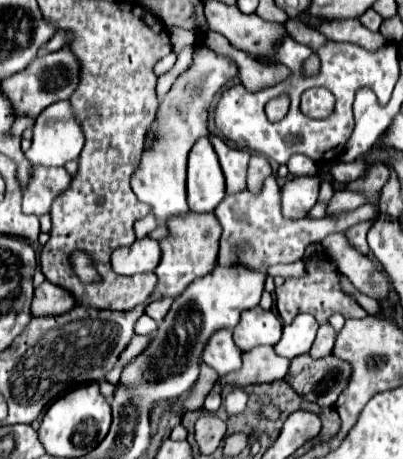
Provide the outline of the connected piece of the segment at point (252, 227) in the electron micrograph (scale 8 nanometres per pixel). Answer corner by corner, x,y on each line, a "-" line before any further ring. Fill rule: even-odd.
270,177
266,179
266,187
262,187
262,195
250,195
250,191
242,191
242,195
226,195
214,213
222,225
218,265
244,265
248,269
258,269
266,273
276,263
300,261
310,245
320,243
330,233
346,233
356,223
376,219
378,207
366,203
350,213
342,211
324,219
292,221
282,215
280,187
276,179

